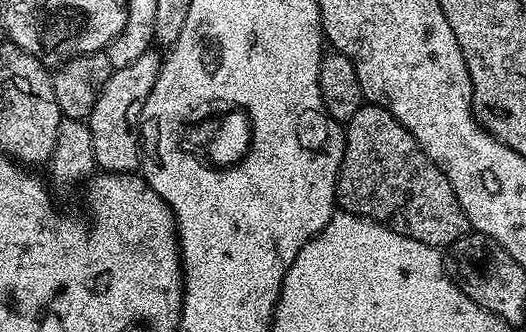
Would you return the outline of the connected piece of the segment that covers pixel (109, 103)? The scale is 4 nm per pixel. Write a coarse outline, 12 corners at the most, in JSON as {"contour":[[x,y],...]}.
{"contour":[[164,58],[112,72],[89,118],[96,166],[141,165],[139,116]]}

